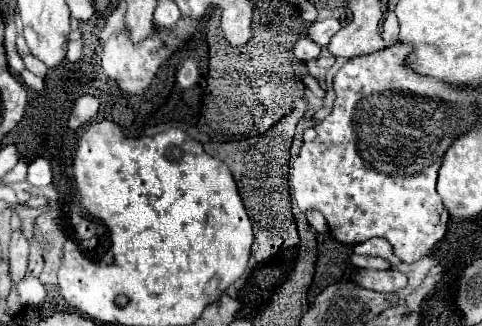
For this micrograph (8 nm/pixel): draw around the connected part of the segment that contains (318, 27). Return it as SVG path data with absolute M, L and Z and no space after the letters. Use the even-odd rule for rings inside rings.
M326 18L326 20L316 20L316 22L308 24L306 34L314 42L318 42L318 46L326 46L338 30L340 30L340 22L336 18Z

